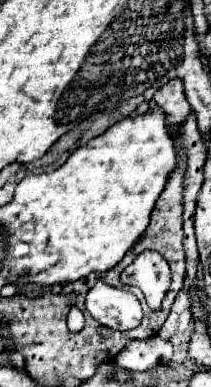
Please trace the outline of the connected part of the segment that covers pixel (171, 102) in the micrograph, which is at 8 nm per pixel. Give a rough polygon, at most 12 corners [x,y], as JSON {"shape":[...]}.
{"shape":[[181,79],[157,89],[153,103],[177,125],[191,111]]}

